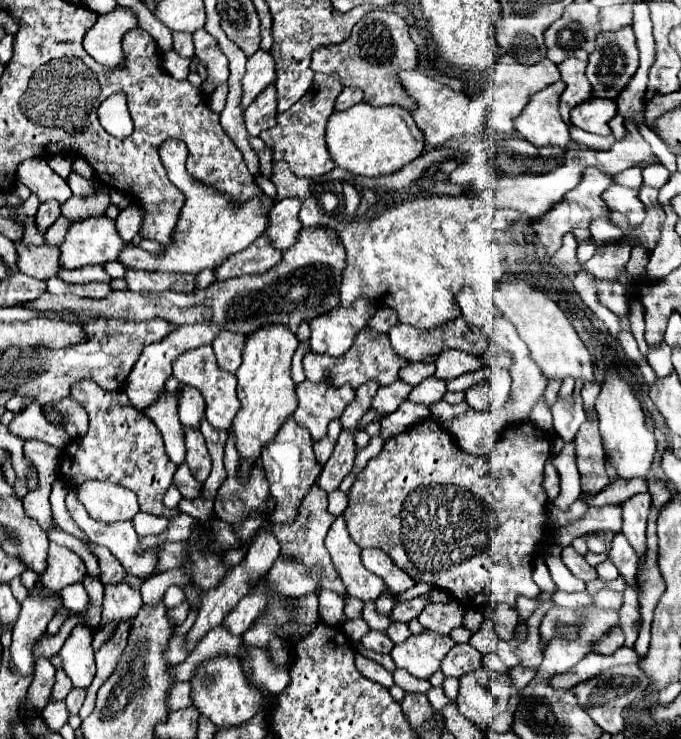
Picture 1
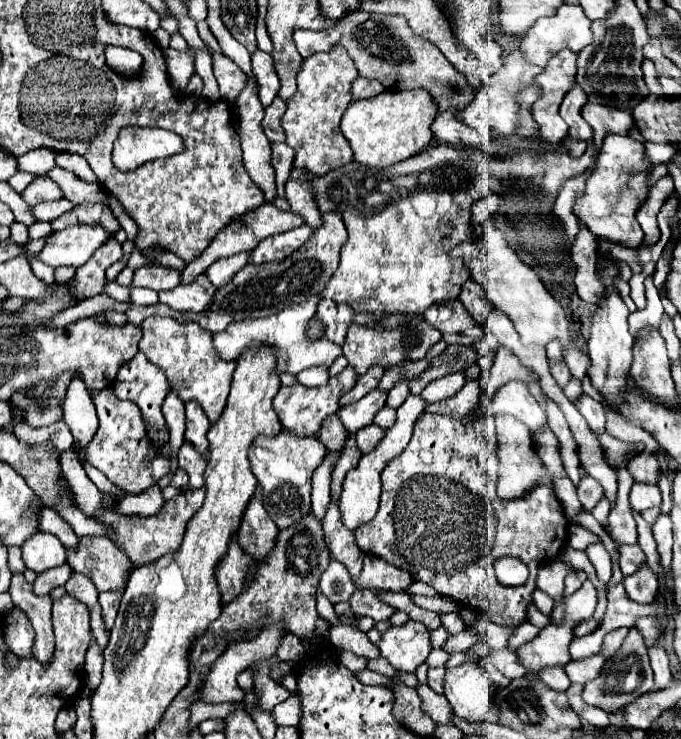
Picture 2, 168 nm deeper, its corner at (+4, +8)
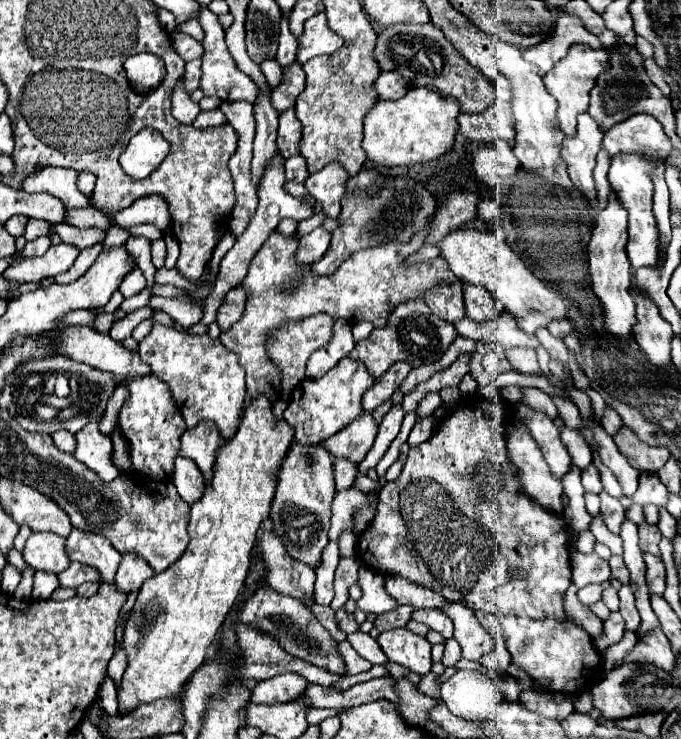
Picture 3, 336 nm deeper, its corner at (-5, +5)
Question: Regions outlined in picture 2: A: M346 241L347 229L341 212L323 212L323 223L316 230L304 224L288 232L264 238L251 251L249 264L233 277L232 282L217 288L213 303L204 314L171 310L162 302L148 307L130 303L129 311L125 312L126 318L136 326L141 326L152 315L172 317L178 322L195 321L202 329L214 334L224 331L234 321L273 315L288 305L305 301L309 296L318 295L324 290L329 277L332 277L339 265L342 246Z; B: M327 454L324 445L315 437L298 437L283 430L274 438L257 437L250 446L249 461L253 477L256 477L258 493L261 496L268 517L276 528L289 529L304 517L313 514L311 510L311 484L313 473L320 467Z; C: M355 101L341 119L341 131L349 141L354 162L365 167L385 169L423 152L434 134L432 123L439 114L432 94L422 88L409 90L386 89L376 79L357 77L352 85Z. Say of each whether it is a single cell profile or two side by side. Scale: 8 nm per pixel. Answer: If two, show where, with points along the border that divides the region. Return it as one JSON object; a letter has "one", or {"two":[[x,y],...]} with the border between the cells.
{"A":{"two":[[313,230],[307,241],[286,258],[279,261],[249,264]]},"B":"one","C":{"two":[[387,89],[374,96],[355,100]]}}

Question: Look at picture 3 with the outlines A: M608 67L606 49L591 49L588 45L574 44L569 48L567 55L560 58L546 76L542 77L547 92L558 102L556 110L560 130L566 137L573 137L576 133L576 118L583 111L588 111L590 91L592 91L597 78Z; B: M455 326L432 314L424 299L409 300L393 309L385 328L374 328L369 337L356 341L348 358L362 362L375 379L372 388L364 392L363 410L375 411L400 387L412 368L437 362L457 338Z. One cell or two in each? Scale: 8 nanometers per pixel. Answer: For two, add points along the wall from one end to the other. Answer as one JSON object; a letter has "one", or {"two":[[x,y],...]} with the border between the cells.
{"A":"one","B":{"two":[[411,368],[405,361],[400,360],[393,363],[375,379]]}}

